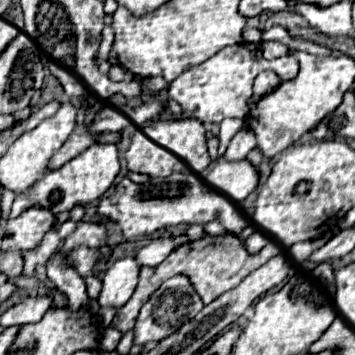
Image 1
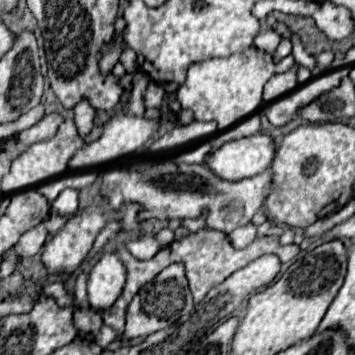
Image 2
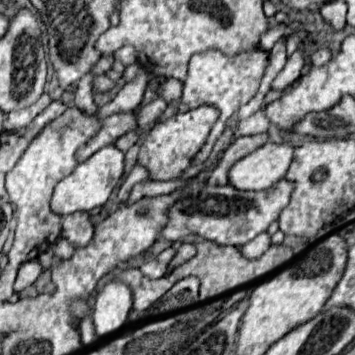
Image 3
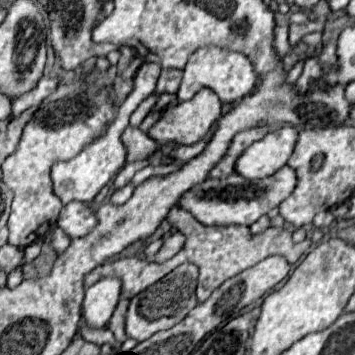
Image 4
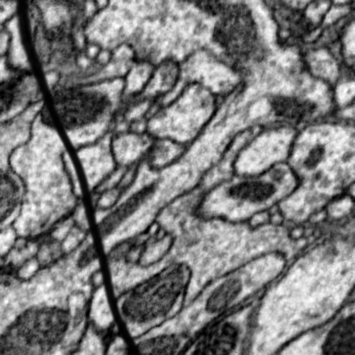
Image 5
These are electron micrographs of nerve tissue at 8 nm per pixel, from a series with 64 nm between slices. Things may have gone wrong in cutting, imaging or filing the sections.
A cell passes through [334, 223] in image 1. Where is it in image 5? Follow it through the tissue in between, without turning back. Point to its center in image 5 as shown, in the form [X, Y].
[329, 156]

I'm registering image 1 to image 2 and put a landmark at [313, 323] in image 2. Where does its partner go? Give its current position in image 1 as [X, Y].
[327, 322]

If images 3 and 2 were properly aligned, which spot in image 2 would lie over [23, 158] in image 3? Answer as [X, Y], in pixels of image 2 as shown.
[22, 159]

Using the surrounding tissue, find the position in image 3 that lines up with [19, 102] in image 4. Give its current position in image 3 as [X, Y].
[23, 109]

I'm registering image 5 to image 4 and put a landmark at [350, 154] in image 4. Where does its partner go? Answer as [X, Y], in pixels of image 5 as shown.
[344, 155]

